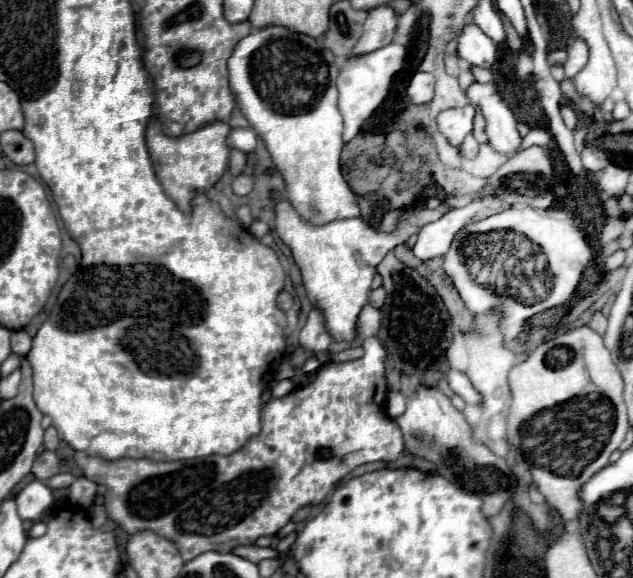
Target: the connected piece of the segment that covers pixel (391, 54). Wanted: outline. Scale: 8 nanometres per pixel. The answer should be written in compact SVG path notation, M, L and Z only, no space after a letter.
M400 44L384 46L376 52L364 54L364 56L348 56L344 64L340 66L338 76L338 108L344 118L344 142L352 140L366 125L366 120L372 116L372 112L384 102L384 98L390 92L390 84L394 80L394 74L402 70L406 58L406 48Z

